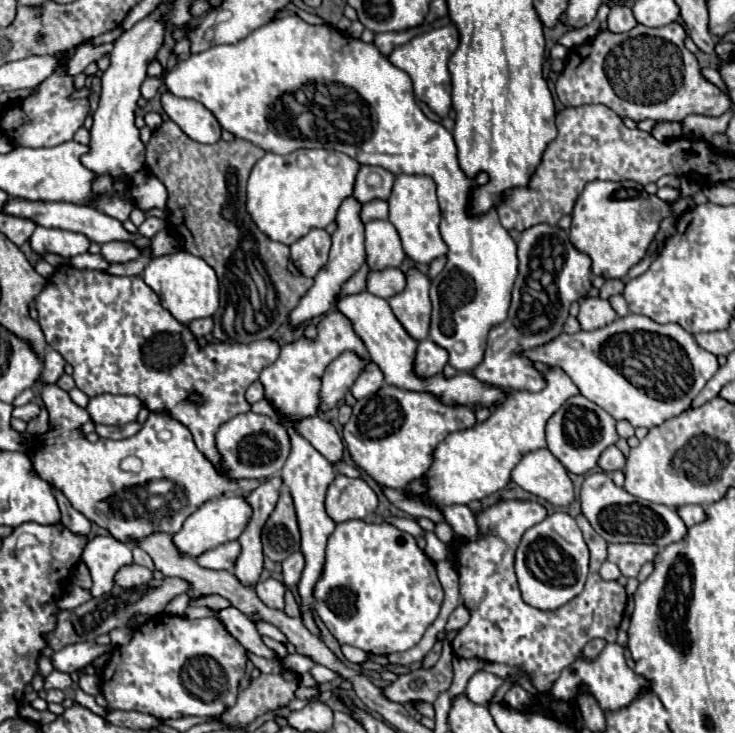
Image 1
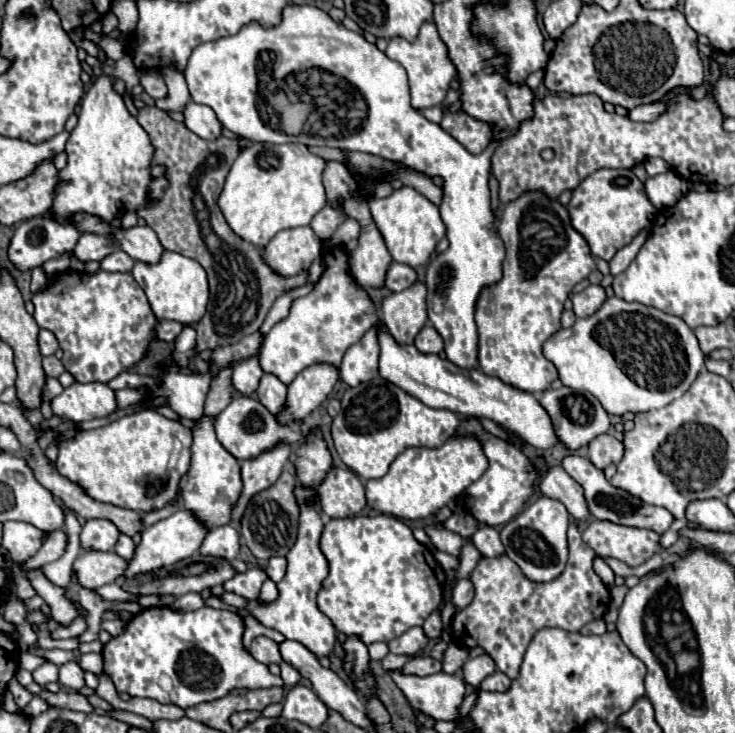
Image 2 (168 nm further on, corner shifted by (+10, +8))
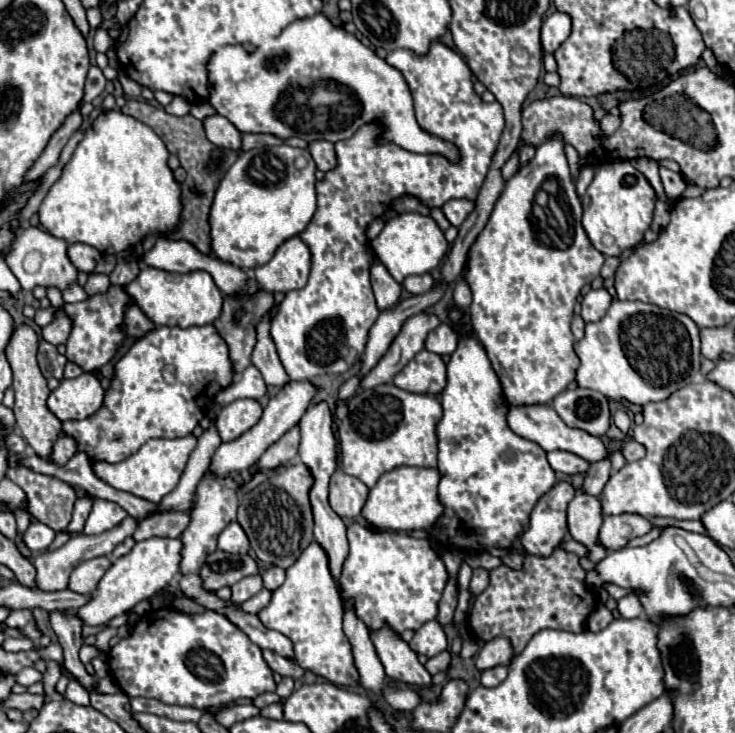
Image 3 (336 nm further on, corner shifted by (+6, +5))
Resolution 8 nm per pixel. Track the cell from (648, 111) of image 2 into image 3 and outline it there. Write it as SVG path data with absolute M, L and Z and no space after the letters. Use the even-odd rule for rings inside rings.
M608 114L607 117L601 119L601 129L605 136L610 136L617 127L621 125L621 117Z

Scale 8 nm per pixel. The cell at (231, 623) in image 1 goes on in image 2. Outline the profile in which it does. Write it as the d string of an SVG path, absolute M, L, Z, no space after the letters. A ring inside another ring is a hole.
M259 636L255 640L255 644L249 646L249 652L255 660L259 660L263 664L281 664L281 654L279 654L277 642L273 642L271 638Z

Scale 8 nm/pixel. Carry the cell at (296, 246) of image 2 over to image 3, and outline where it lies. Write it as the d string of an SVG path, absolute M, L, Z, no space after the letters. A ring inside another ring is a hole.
M295 235L285 243L281 243L267 263L255 267L255 279L263 289L271 293L275 291L287 293L305 287L309 271L311 271L311 251L303 243L303 239Z

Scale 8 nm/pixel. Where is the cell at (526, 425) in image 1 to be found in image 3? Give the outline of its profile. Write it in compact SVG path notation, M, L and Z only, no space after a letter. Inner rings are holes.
M401 465L381 475L377 485L369 491L369 499L363 507L363 517L379 527L391 531L415 531L431 527L445 507L437 499L437 483L441 481L441 473L429 467L409 467Z

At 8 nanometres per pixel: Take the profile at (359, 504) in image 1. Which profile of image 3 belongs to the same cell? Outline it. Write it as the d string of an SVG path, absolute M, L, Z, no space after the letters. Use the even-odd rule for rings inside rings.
M337 469L329 485L329 505L339 517L357 517L367 501L367 485Z

